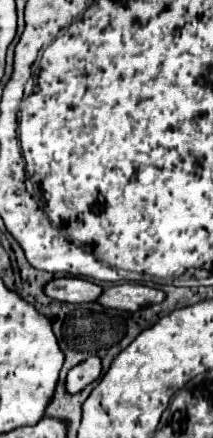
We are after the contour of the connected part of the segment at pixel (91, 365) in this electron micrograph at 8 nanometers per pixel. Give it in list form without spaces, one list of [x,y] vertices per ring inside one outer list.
[[[90,356],[82,364],[74,366],[66,376],[66,392],[76,394],[84,390],[88,384],[92,384],[100,376],[100,358]]]

